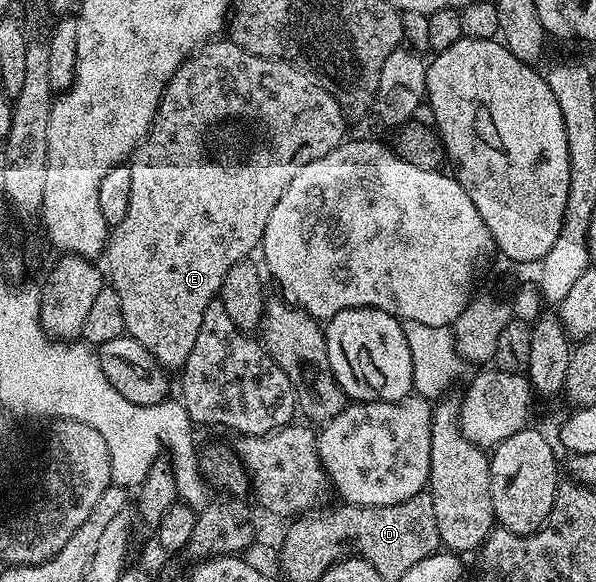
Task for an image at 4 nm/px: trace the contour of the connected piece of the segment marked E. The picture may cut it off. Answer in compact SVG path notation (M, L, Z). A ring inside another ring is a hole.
M218 37L200 47L185 60L185 64L171 77L171 81L165 86L165 92L157 112L153 118L153 124L149 127L149 133L141 140L137 150L131 156L128 167L131 171L130 201L127 204L127 213L123 221L109 232L105 244L103 259L109 262L107 267L107 279L119 293L119 301L123 304L123 321L125 322L125 334L130 335L155 361L166 369L180 369L185 366L187 357L191 357L191 349L195 345L195 337L199 337L199 325L203 325L203 313L207 313L207 305L211 305L221 293L223 277L227 277L227 269L231 265L246 262L249 255L261 246L261 238L267 229L267 217L271 217L271 209L283 197L283 189L291 185L291 180L303 165L311 165L311 161L319 161L319 157L327 157L331 149L335 149L346 138L345 135L346 112L341 110L339 101L323 89L323 85L307 71L286 63L283 59L268 59L259 57L255 53L247 53L239 45L230 43L228 38Z

